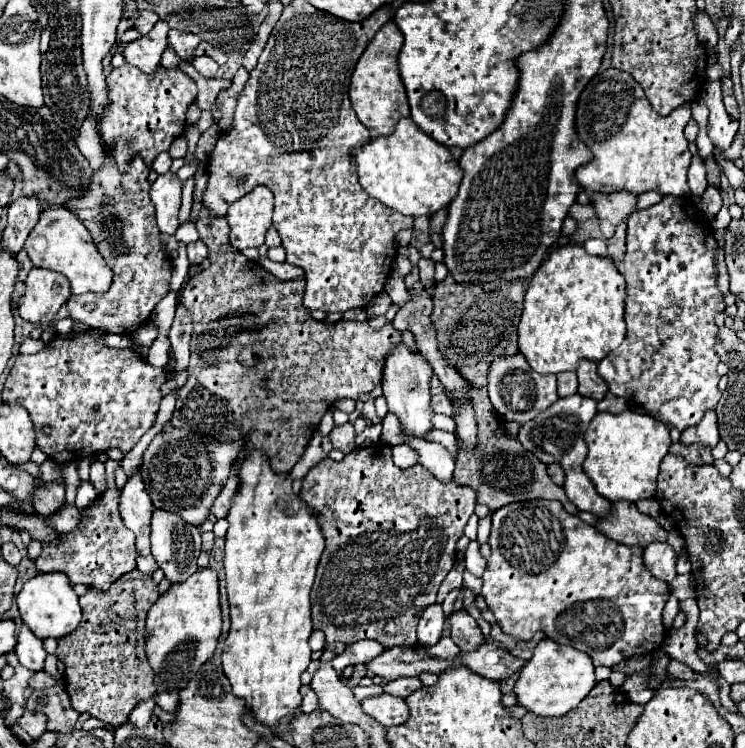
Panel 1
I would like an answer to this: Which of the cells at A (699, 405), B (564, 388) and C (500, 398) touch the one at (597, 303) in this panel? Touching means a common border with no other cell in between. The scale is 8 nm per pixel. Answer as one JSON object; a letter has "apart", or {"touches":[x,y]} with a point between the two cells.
{"A":{"touches":[623,313]},"B":{"touches":[565,371]},"C":{"touches":[533,368]}}

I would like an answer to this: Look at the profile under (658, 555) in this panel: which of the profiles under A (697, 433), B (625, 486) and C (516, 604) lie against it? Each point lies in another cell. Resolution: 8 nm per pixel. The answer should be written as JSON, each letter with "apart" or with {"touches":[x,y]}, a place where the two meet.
{"A":"apart","B":"apart","C":{"touches":[650,572]}}

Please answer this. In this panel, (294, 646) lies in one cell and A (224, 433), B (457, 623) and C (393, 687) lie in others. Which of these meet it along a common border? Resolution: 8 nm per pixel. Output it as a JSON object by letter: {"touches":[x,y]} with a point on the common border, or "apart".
{"A":{"touches":[240,475]},"B":"apart","C":"apart"}

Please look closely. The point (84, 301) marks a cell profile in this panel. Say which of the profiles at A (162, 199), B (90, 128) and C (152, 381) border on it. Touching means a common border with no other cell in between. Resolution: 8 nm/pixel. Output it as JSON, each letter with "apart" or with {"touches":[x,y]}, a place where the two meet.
{"A":{"touches":[154,209]},"B":{"touches":[103,152]},"C":{"touches":[97,329]}}

